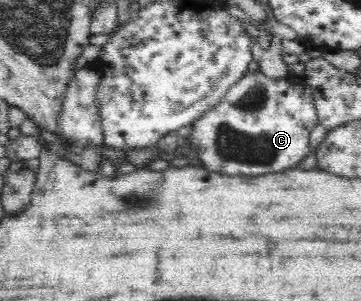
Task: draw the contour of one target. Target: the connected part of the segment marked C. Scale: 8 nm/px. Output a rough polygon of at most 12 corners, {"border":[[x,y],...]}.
{"border":[[248,73],[195,122],[201,167],[286,172],[318,125],[302,79]]}

